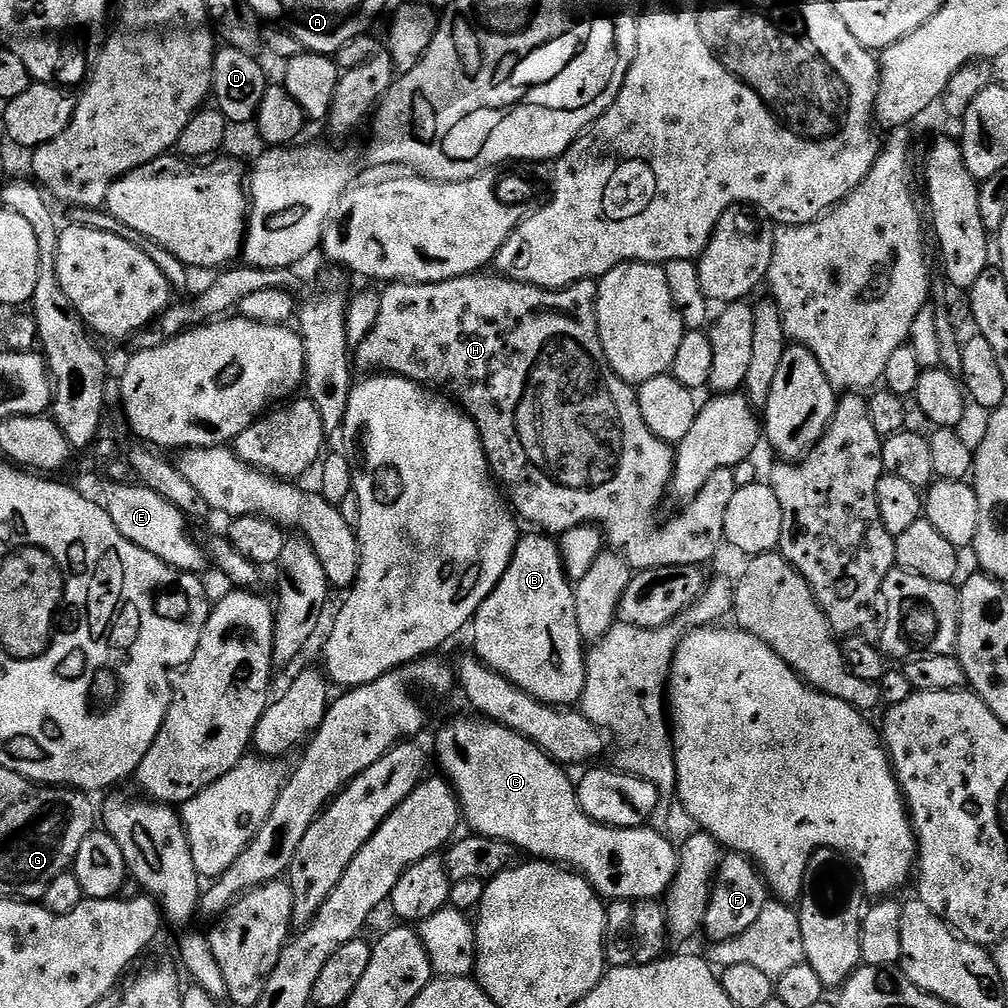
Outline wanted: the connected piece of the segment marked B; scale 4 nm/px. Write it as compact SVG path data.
M536 535L540 536L517 539L516 553L512 555L506 574L476 612L474 652L487 668L493 668L498 675L505 676L514 687L522 689L535 700L553 706L576 706L584 693L588 673L586 641L578 630L576 617L576 594L564 572L559 543L551 535Z

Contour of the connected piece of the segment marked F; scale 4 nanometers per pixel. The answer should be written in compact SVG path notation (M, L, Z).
M729 851L721 859L716 883L712 886L712 901L706 914L704 932L709 941L738 938L758 922L763 908L770 901L770 889L760 871L747 856Z

